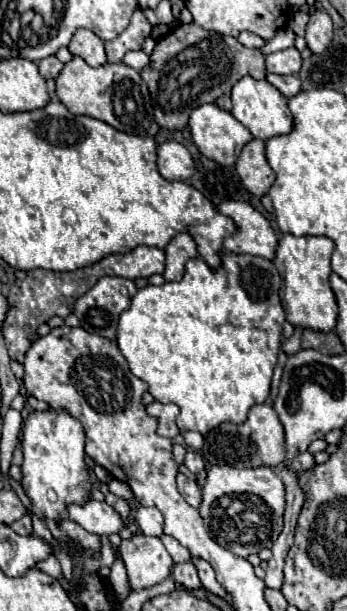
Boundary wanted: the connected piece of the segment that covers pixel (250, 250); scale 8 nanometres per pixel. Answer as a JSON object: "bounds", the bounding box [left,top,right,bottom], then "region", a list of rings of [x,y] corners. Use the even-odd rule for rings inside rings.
{"bounds":[218,201,278,259],"region":[[[222,201],[218,211],[230,217],[236,225],[236,233],[224,239],[226,251],[274,259],[278,239],[270,221],[262,213],[244,201]]]}

